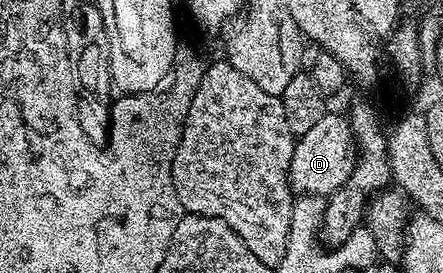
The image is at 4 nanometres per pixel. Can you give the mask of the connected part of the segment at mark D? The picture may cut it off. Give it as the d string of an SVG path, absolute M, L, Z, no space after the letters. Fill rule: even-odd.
M331 113L321 115L319 121L305 135L299 136L294 144L293 155L287 162L286 183L296 190L297 196L327 196L348 178L354 166L349 124Z

